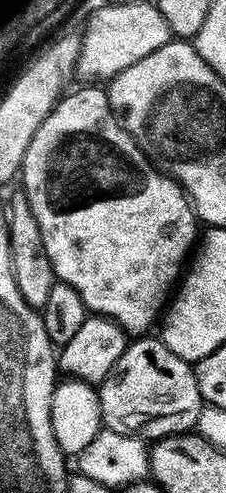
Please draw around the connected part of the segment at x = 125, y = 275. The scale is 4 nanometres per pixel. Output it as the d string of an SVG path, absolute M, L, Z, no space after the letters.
M82 84L79 90L72 91L67 98L65 95L59 97L58 101L55 102L54 109L47 114L46 119L36 128L36 132L26 149L26 155L22 158L20 186L21 189L26 191L26 198L30 201L30 207L36 216L36 224L40 224L40 236L44 240L44 252L48 252L48 260L54 269L55 279L76 288L76 292L80 292L80 300L84 300L87 311L91 315L111 318L113 322L117 322L126 331L127 335L142 336L149 331L146 329L154 321L154 325L159 321L160 315L163 313L164 307L172 294L170 282L175 281L174 283L177 283L179 281L184 270L184 263L191 257L192 251L195 249L196 239L200 234L200 229L198 230L200 219L194 212L194 204L190 201L189 194L182 189L181 182L169 173L166 173L167 175L161 174L146 159L147 151L139 145L135 135L127 132L126 127L122 125L119 115L110 104L109 93L103 87L101 90L98 86L101 85Z

